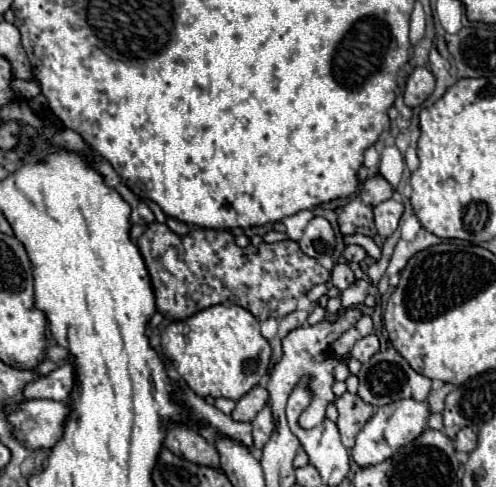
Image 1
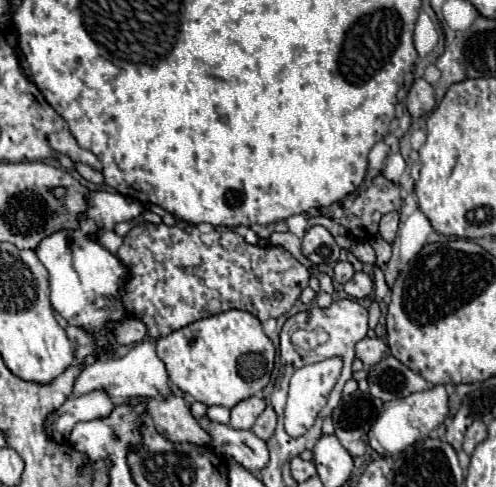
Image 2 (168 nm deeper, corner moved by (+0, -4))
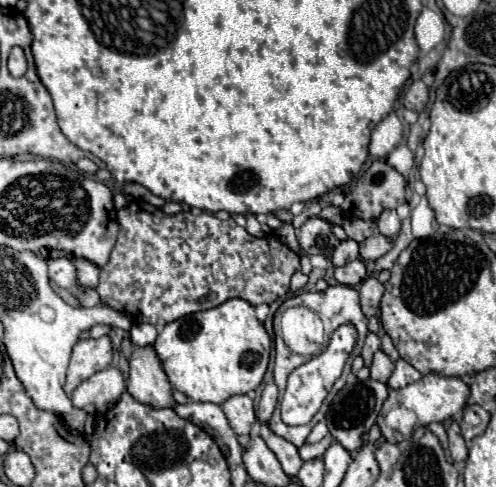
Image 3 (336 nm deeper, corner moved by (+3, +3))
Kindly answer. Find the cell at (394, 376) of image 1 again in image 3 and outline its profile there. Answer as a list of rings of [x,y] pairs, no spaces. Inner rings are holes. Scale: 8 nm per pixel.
[[[398,359],[396,361],[396,369],[394,369],[394,373],[392,373],[390,381],[388,381],[388,387],[400,389],[400,387],[404,387],[404,385],[408,385],[412,381],[418,381],[420,377],[422,375],[410,363],[406,363],[404,359]]]

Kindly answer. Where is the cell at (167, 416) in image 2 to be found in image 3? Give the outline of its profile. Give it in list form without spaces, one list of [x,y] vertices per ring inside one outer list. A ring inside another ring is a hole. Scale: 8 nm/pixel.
[[[130,337],[122,339],[122,353],[130,363],[128,375],[128,393],[138,401],[148,401],[148,405],[172,407],[172,385],[156,357],[154,347],[138,347]]]

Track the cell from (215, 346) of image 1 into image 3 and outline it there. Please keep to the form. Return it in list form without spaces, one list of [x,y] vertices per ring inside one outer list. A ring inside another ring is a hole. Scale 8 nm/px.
[[[228,299],[214,309],[198,311],[196,315],[168,323],[158,333],[158,339],[154,341],[154,349],[174,389],[182,391],[190,401],[206,401],[206,403],[220,405],[228,397],[254,391],[262,383],[262,377],[268,367],[268,357],[270,357],[270,337],[264,325],[256,319],[254,307],[248,301]]]

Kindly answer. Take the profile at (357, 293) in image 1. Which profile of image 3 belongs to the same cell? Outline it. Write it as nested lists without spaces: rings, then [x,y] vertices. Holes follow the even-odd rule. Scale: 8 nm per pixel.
[[[354,259],[354,261],[348,261],[346,265],[342,267],[336,267],[334,269],[334,277],[338,283],[342,285],[358,285],[366,279],[366,267],[364,267],[364,261],[362,259]]]

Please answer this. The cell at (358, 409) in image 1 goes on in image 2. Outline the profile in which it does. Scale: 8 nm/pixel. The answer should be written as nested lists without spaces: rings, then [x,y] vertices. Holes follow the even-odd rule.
[[[361,390],[353,392],[351,396],[343,396],[339,406],[333,410],[335,436],[353,458],[365,454],[367,432],[381,410],[383,402]]]

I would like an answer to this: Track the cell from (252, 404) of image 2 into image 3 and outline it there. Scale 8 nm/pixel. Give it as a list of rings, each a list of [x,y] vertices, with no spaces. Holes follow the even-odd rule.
[[[234,395],[222,403],[222,411],[236,435],[250,435],[254,423],[254,407],[248,395]]]

